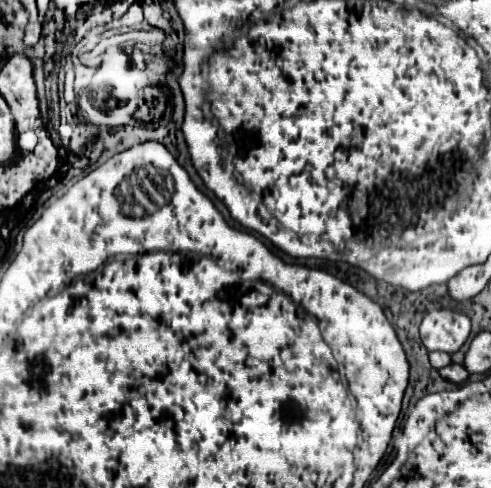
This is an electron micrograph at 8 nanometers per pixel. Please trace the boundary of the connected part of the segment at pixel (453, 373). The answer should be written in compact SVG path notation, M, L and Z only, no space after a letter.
M448 364L444 368L440 368L440 376L448 382L454 382L454 384L462 384L468 380L468 370L460 364Z

